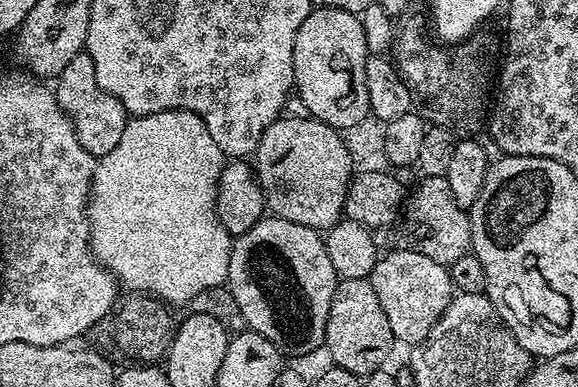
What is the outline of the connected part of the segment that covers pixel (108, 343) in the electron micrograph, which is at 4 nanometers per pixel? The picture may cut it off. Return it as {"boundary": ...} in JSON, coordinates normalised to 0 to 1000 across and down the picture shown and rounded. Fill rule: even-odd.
{"boundary":[[[228,757],[206,770],[192,804],[176,819],[156,855],[159,884],[176,912],[218,938],[265,941],[289,920],[304,860],[299,824],[285,780],[261,762]]]}

